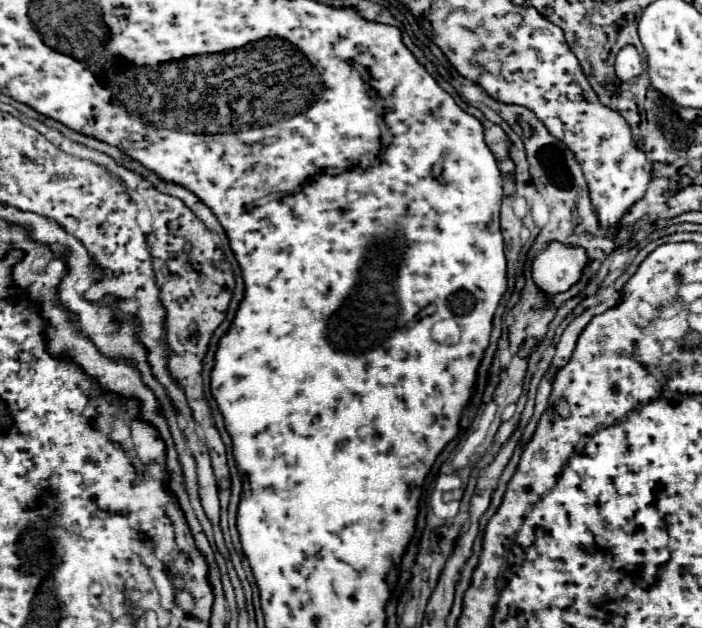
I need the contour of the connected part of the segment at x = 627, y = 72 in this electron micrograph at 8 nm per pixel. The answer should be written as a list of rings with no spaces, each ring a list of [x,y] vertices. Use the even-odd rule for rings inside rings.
[[[626,46],[616,56],[616,76],[620,80],[632,80],[642,74],[642,58],[634,46]]]

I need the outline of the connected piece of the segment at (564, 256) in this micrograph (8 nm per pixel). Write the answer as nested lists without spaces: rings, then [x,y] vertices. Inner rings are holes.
[[[550,242],[532,262],[532,280],[540,292],[556,296],[582,278],[588,262],[584,248]]]

